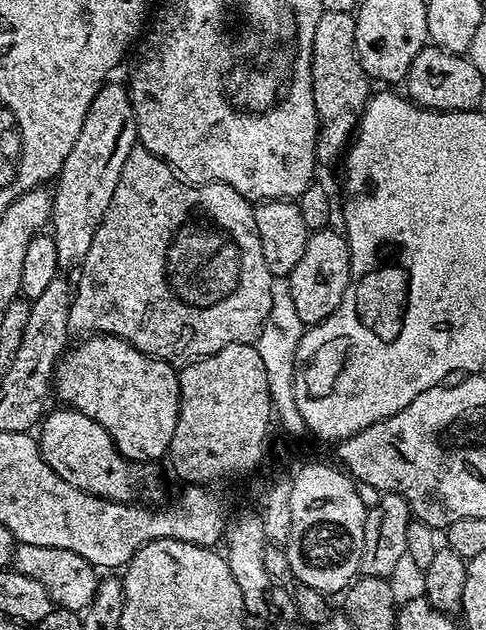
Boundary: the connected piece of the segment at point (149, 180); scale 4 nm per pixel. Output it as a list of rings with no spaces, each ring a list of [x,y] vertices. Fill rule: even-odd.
[[[137,144],[133,146],[130,156],[126,156],[126,164],[122,164],[122,176],[118,176],[118,188],[114,188],[114,200],[110,200],[110,208],[102,216],[102,224],[98,224],[98,232],[94,232],[94,241],[90,244],[90,252],[86,252],[86,260],[78,267],[80,279],[74,282],[72,303],[68,309],[69,331],[80,333],[80,336],[93,334],[112,334],[138,348],[151,358],[160,358],[164,362],[184,364],[189,360],[213,354],[226,344],[252,344],[262,332],[266,324],[266,316],[270,316],[272,307],[272,291],[274,279],[270,268],[266,268],[266,260],[262,260],[262,240],[258,236],[258,228],[254,224],[253,203],[244,198],[230,184],[206,182],[189,184],[181,180],[172,167],[166,165],[158,156]]]

